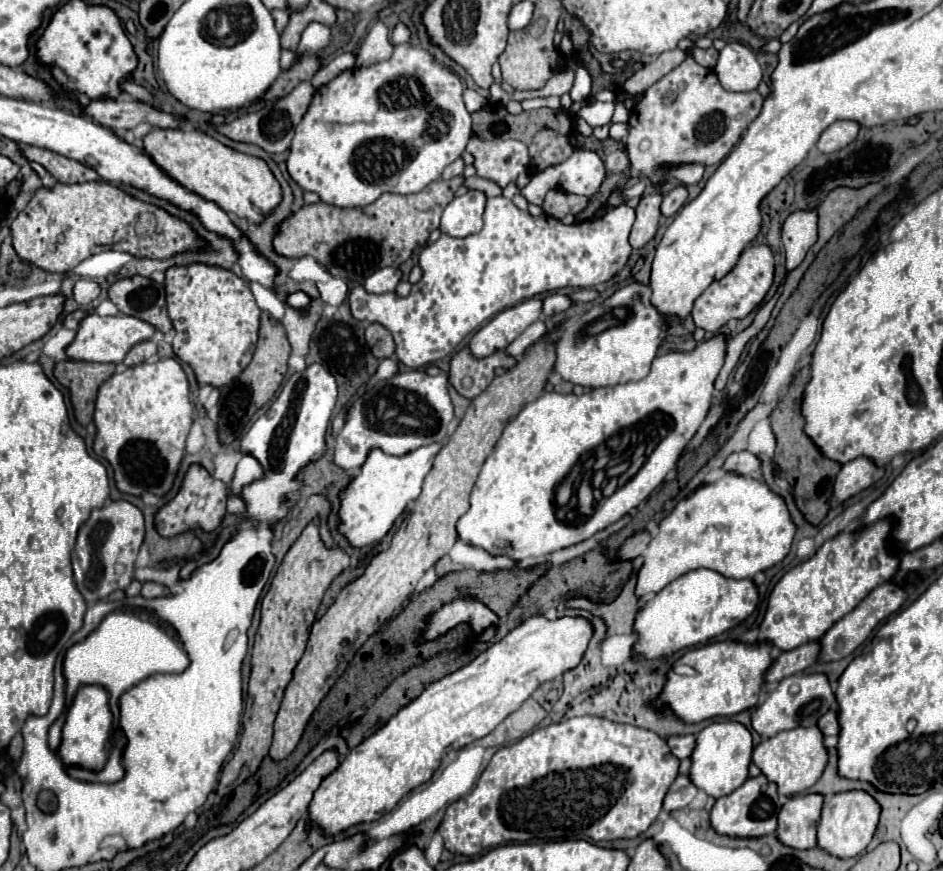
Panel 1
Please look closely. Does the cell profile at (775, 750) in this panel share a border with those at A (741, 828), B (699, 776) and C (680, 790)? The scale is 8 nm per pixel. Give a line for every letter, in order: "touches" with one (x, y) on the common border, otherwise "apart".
A: touches (774, 783)
B: touches (751, 753)
C: apart

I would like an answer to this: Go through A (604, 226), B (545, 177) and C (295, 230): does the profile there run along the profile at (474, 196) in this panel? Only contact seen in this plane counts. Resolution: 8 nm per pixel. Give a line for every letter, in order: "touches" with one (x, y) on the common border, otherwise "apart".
A: touches (470, 234)
B: apart
C: touches (443, 211)

